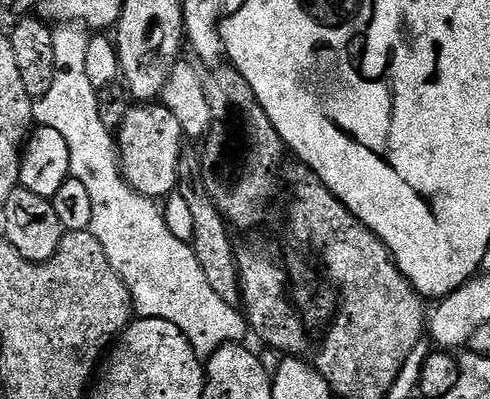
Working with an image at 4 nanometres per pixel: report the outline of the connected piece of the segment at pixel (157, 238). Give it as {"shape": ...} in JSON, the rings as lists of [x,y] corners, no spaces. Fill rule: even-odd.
{"shape":[[[81,60],[65,63],[54,71],[51,86],[44,96],[33,106],[34,121],[38,125],[54,128],[67,142],[70,158],[70,171],[87,188],[93,205],[91,232],[103,246],[111,268],[123,280],[123,284],[133,297],[134,311],[143,318],[167,320],[187,336],[191,348],[195,348],[198,358],[207,360],[220,346],[241,344],[246,341],[247,323],[244,313],[236,305],[227,303],[207,284],[203,269],[199,268],[195,252],[190,243],[179,240],[167,228],[162,207],[152,198],[144,198],[129,187],[121,174],[119,150],[114,135],[107,129],[99,116],[100,97],[98,89],[89,81],[85,66]]]}

